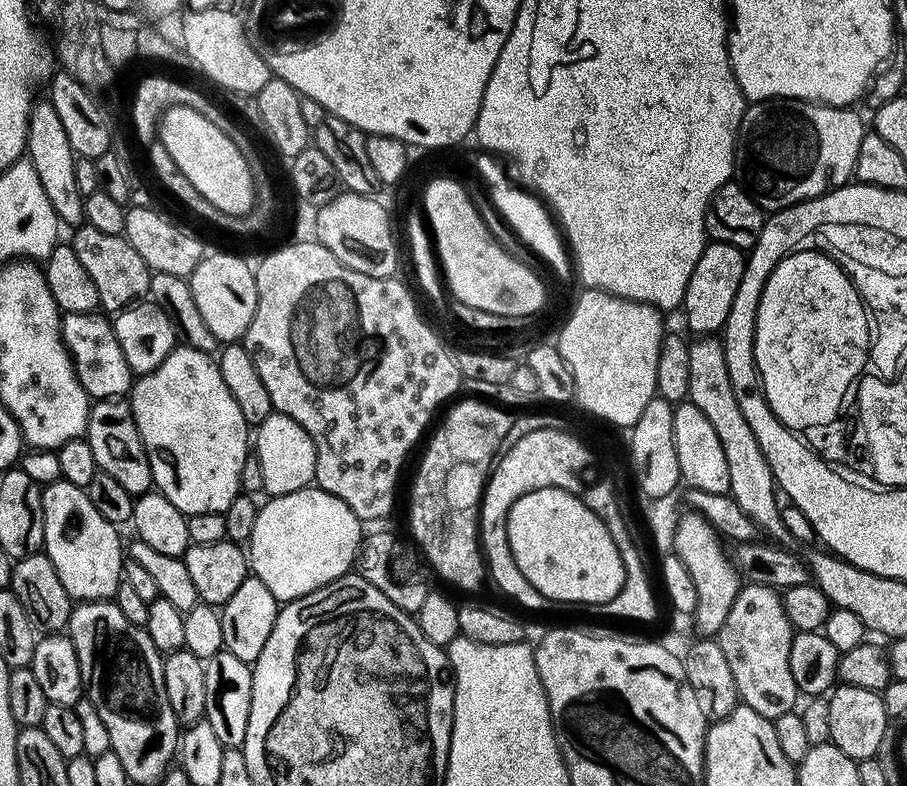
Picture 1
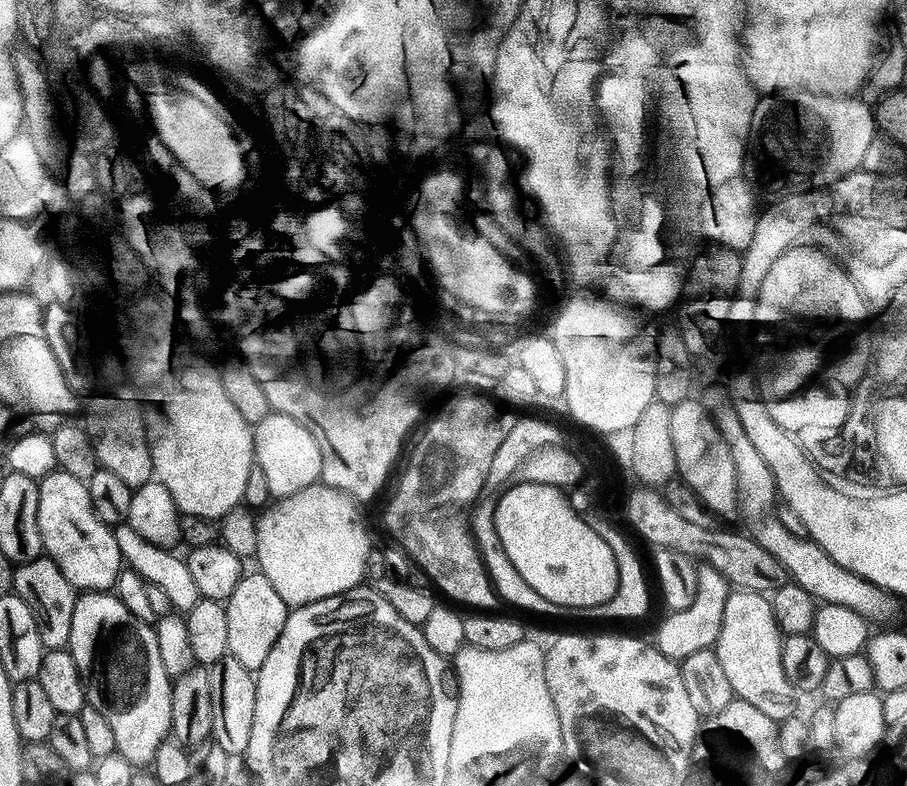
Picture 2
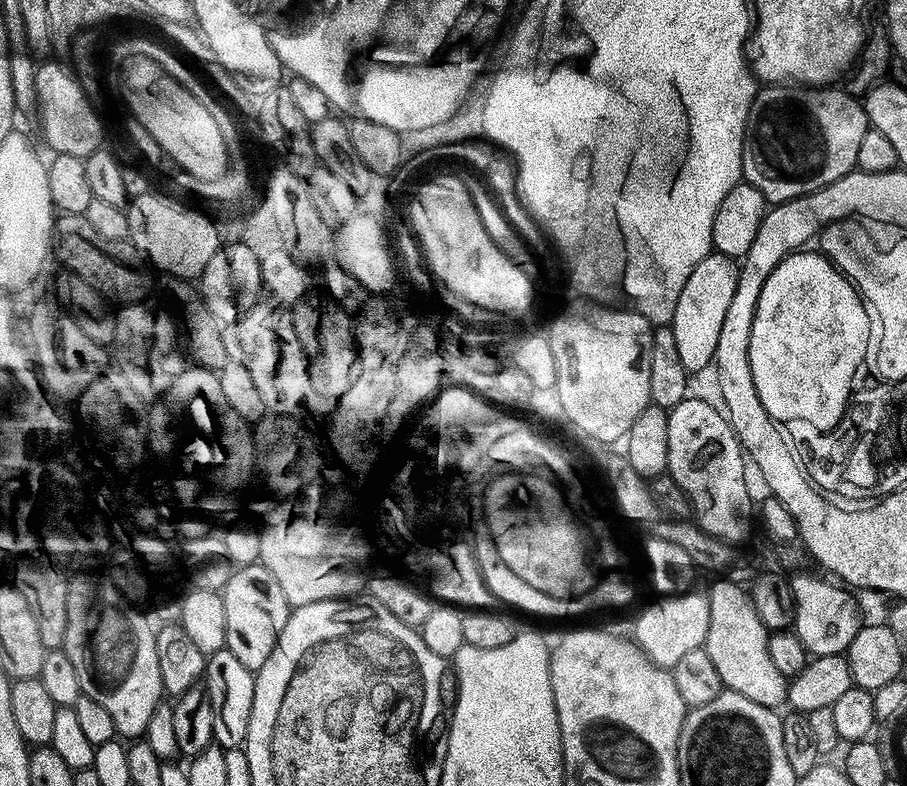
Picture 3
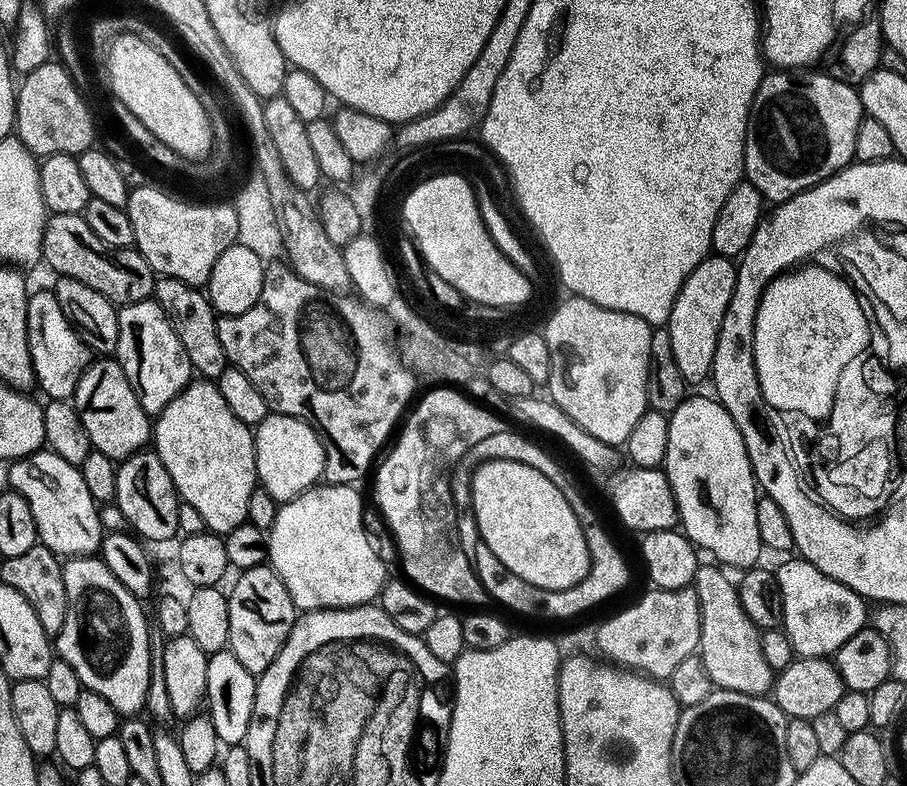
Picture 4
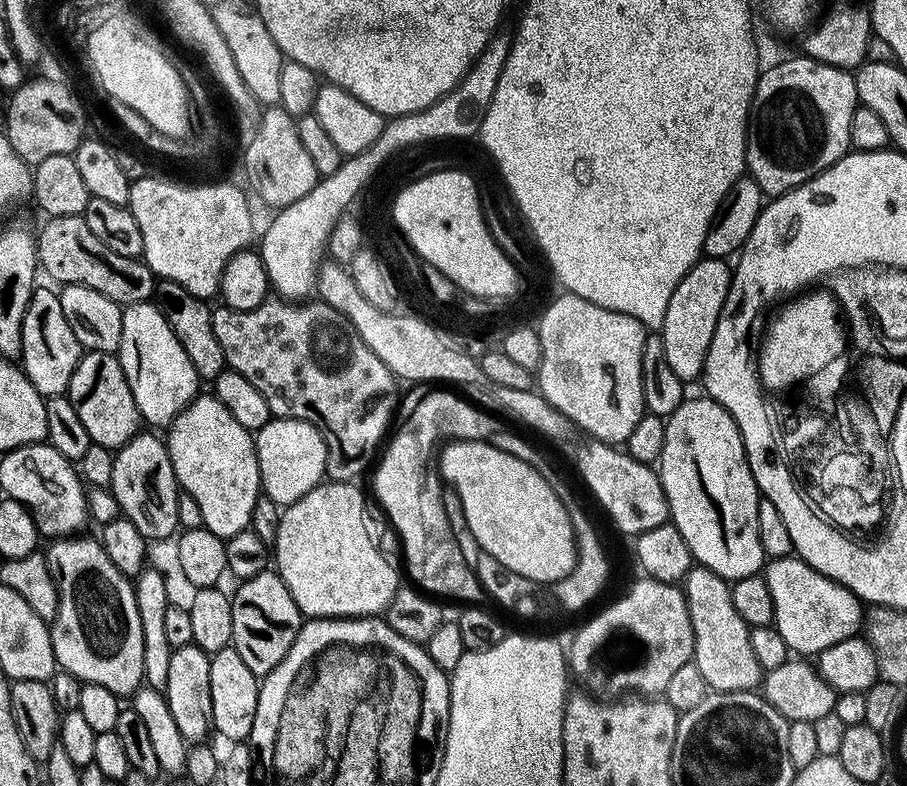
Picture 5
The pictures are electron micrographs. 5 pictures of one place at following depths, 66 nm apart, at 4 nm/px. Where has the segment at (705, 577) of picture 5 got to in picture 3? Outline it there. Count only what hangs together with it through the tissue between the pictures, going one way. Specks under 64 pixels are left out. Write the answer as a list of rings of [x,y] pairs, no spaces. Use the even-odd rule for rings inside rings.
[[[727,578],[717,580],[720,581],[706,592],[710,602],[710,626],[703,648],[708,651],[718,669],[721,685],[727,691],[750,698],[750,702],[758,702],[767,708],[783,709],[788,699],[790,680],[789,677],[778,674],[774,661],[770,658],[770,629],[758,616],[751,595],[739,583],[732,583]]]

